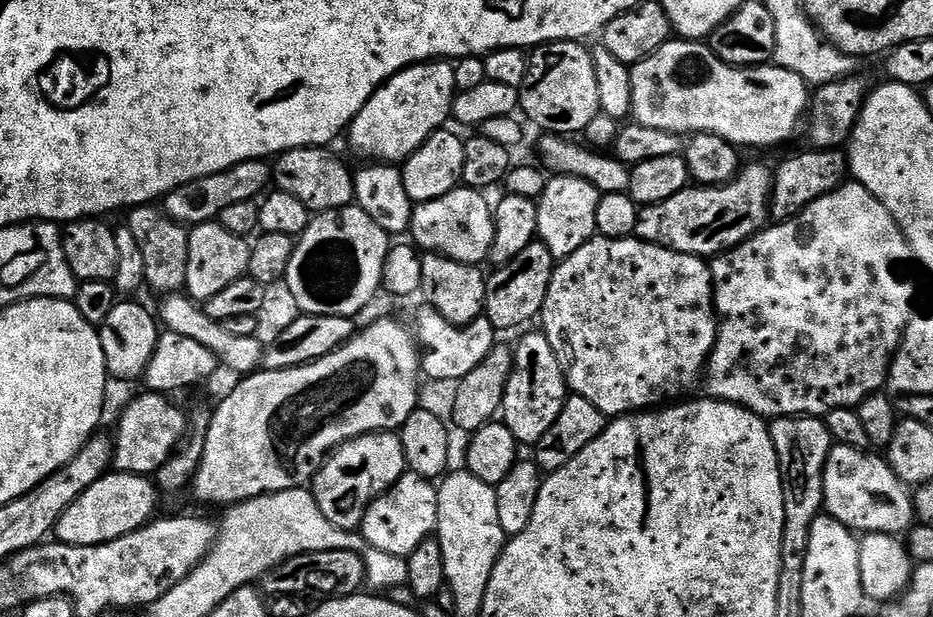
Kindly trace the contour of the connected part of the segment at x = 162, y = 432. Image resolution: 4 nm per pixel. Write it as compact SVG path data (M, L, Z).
M145 391L124 412L120 429L114 432L114 468L136 476L155 474L180 447L190 428L190 420L180 408L171 404L167 395Z

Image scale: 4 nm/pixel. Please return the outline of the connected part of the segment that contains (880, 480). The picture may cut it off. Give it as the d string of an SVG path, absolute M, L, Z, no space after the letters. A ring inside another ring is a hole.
M833 443L829 453L828 461L824 470L824 507L827 515L838 518L842 526L846 526L851 532L857 534L886 534L887 536L899 537L901 534L908 534L917 523L916 502L909 485L903 484L894 474L894 470L888 465L883 455L875 456L875 451L846 446L845 444Z

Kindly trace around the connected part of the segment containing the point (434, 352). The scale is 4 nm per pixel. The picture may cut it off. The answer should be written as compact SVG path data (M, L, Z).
M424 306L416 316L416 324L414 323L414 335L416 343L420 349L420 366L423 375L429 380L455 380L459 382L462 378L466 378L466 374L470 374L470 370L474 370L474 366L478 366L490 354L490 350L497 347L498 333L494 325L486 318L481 318L470 322L464 328L459 328L457 324L446 322L446 318L442 318L442 314L438 314L438 310Z

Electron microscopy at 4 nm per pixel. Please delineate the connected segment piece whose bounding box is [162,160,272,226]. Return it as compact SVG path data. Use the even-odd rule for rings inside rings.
M247 160L238 166L230 166L230 170L222 170L218 174L199 176L196 180L178 186L173 192L163 197L164 213L174 218L179 224L195 226L219 221L222 210L226 210L237 202L256 200L269 191L272 184L272 169L264 160Z

